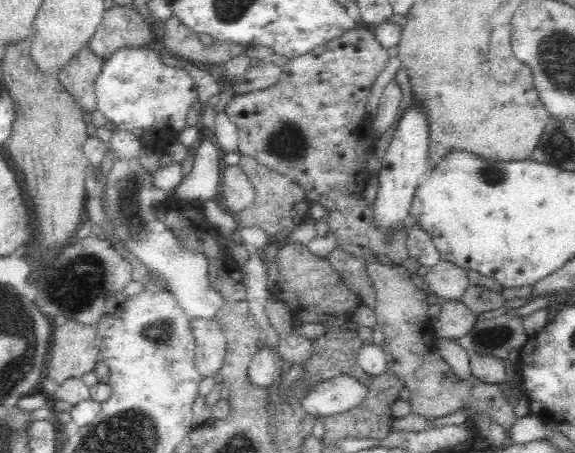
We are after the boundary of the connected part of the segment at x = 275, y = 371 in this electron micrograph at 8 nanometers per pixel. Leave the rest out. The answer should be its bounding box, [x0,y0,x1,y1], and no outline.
[247,348,281,388]

